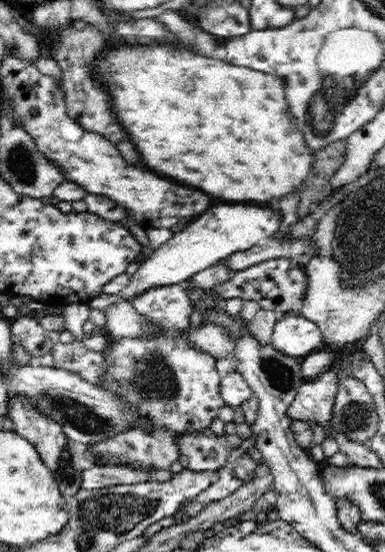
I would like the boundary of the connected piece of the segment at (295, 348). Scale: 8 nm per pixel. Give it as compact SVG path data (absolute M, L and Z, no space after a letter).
M292 311L279 314L270 343L279 352L302 360L318 349L323 343L323 336L316 323Z

